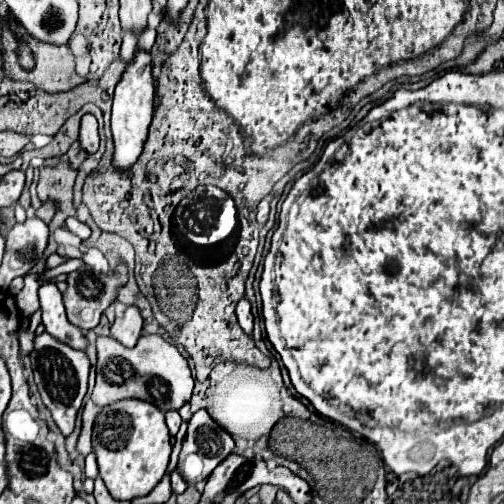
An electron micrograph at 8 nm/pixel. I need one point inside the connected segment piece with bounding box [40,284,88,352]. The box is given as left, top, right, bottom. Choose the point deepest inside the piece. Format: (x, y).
(53, 315)

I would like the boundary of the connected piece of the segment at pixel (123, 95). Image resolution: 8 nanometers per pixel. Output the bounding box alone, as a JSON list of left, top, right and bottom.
[112,50,154,168]

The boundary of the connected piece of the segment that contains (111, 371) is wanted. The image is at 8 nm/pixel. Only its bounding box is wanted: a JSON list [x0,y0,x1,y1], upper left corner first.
[92,334,194,412]

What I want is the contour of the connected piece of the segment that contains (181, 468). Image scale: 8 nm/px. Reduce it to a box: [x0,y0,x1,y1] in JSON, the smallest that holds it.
[178,410,234,486]

